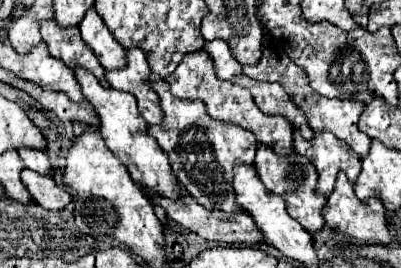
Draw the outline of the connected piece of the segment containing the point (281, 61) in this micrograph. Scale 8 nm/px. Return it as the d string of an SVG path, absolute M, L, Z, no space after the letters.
M263 48L263 58L259 64L255 66L243 66L243 74L253 78L253 80L267 80L267 82L279 82L289 98L293 100L295 106L299 106L305 116L307 116L307 124L309 128L317 134L317 132L333 132L339 140L347 142L349 148L363 160L365 154L369 152L369 146L371 146L371 138L367 134L363 134L359 128L357 128L357 120L365 108L363 102L355 102L355 100L339 100L339 98L325 98L325 96L319 96L311 86L309 86L309 78L307 74L295 66L291 62L291 58L287 58L287 54L279 48Z

